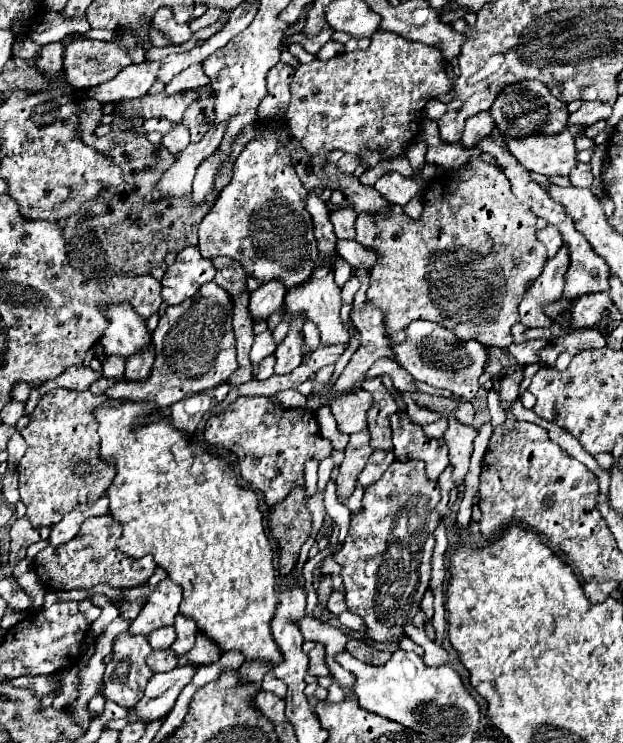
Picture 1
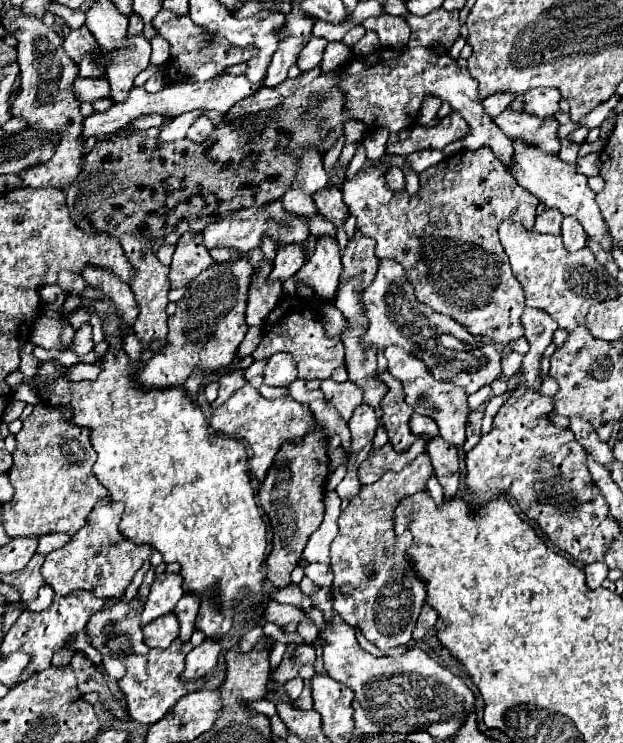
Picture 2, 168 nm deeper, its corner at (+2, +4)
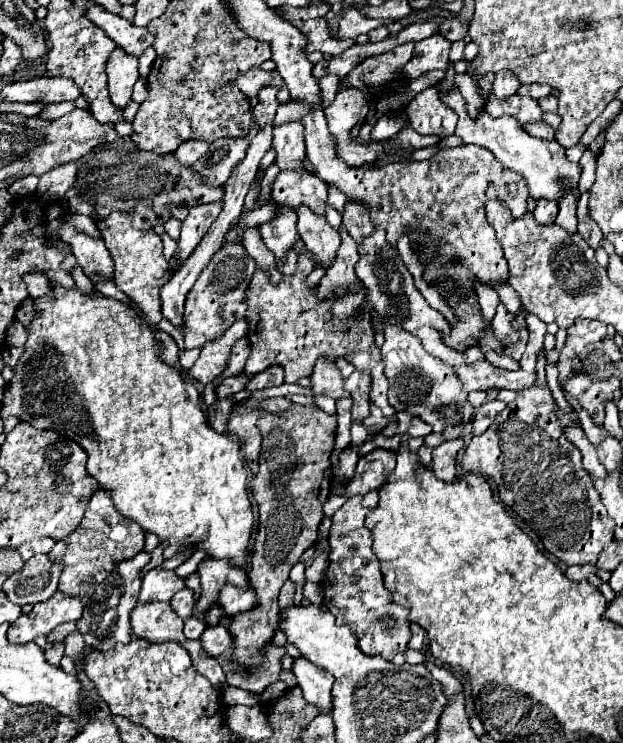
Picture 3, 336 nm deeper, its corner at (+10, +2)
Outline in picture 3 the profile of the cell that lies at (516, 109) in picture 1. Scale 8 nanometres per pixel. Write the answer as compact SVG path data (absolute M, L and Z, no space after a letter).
M534 83L534 85L520 85L518 87L518 91L516 91L516 95L520 95L520 97L532 97L532 99L542 99L542 97L548 97L550 95L550 87L548 85L538 85L538 83Z

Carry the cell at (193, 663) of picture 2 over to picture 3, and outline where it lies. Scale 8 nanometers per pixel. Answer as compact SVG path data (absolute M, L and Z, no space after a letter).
M216 625L216 627L206 627L206 631L200 637L200 643L210 657L220 657L232 645L232 637L226 627Z

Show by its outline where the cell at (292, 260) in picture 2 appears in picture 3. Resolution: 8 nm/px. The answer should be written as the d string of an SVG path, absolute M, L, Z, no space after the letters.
M280 207L278 215L260 227L262 241L266 243L266 247L274 253L278 261L284 261L288 251L296 245L296 239L298 239L296 219L298 217L294 209Z

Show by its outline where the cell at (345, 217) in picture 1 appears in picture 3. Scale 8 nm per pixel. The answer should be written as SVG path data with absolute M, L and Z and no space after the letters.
M282 171L272 185L272 197L278 205L286 205L292 209L306 205L314 213L326 215L328 185L308 171Z

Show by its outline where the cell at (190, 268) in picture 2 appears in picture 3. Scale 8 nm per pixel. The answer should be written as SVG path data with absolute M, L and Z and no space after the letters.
M222 201L206 203L206 205L198 205L190 209L188 217L182 223L182 231L178 239L180 261L184 261L194 251L194 247L198 245L198 239L202 239L202 235L208 231L212 221L218 217L220 209L222 209Z

